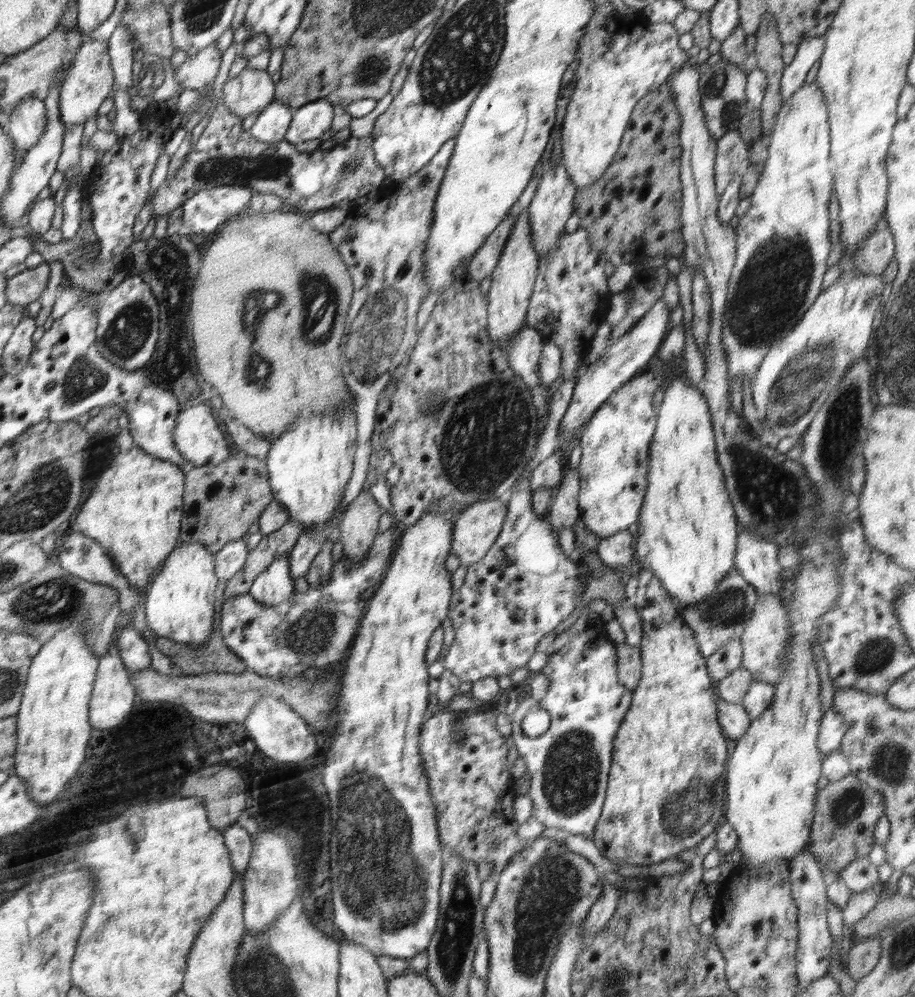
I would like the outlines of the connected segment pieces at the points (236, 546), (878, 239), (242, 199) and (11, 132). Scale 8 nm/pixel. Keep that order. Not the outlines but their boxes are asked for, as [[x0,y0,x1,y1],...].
[[214,539,251,581],[854,216,894,276],[180,185,254,235],[6,99,47,150]]

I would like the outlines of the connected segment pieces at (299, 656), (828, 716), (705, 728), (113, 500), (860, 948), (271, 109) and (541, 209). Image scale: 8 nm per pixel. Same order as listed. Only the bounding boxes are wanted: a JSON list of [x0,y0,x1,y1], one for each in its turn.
[[220,525,398,678],[817,707,847,756],[593,569,728,866],[73,449,185,592],[846,939,880,981],[250,100,293,143],[527,162,576,258]]

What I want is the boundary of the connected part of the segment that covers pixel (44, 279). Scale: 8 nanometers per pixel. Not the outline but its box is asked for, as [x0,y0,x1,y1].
[7,262,50,306]

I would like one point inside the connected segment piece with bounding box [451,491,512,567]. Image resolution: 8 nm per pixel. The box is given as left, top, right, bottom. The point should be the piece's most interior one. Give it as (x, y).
(475, 530)

